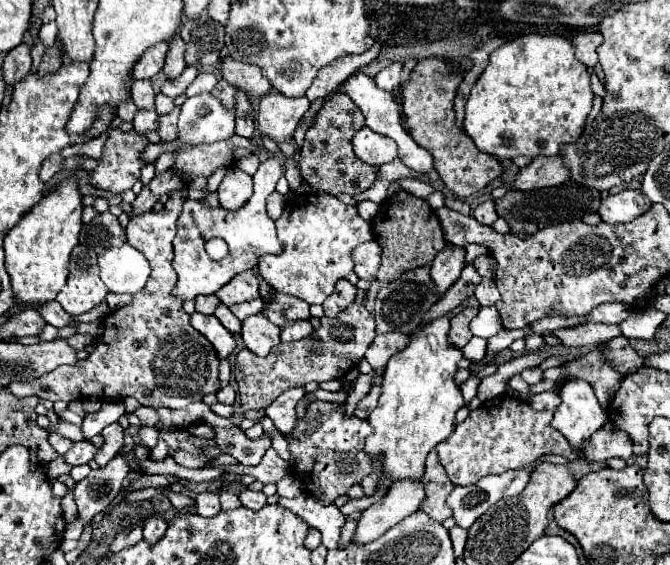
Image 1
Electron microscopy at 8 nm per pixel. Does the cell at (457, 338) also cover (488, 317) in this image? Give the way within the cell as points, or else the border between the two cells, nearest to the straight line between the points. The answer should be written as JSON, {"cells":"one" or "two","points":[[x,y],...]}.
{"cells":"two","points":[[473,336],[473,333],[470,329],[470,323],[471,320],[475,318],[475,316],[477,316],[477,314],[479,313],[480,307]]}

